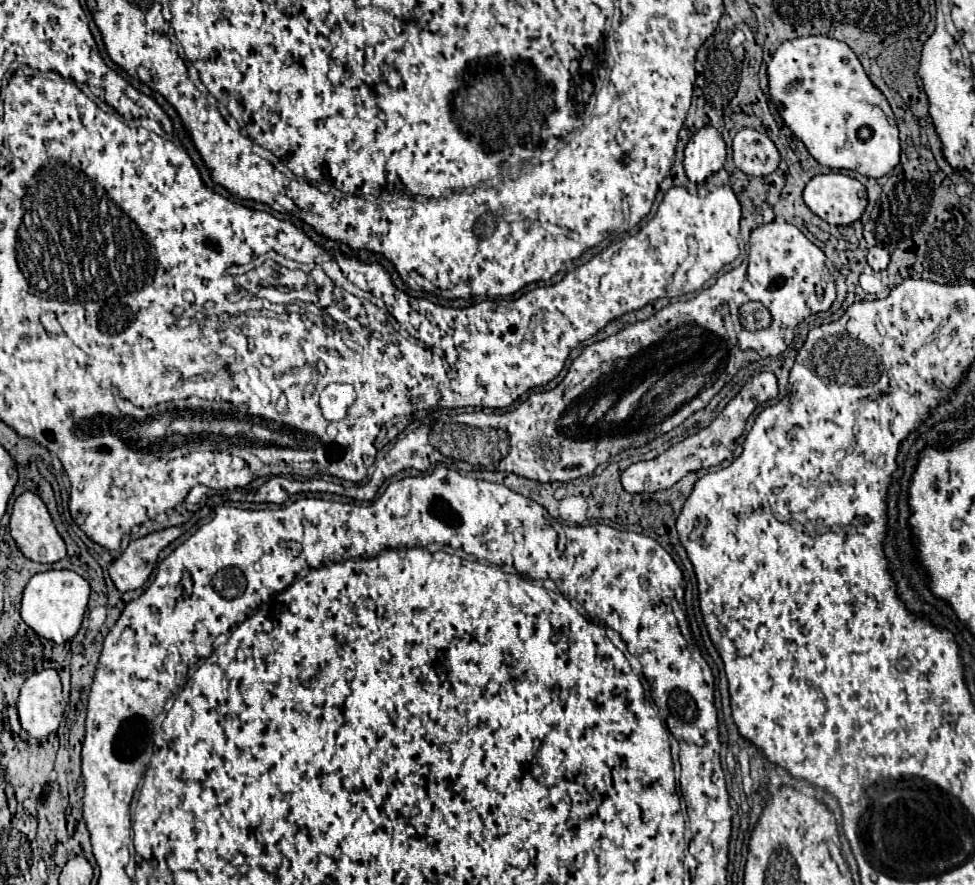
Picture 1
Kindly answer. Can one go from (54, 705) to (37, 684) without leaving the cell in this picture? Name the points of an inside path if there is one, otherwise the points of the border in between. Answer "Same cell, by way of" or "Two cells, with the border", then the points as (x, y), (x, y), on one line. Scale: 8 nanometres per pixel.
Same cell, by way of (49, 693)

